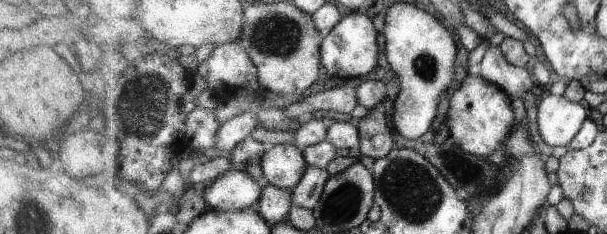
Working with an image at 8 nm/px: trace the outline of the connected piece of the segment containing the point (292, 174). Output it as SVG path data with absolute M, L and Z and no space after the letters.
M284 143L271 147L261 159L267 183L292 191L304 177L308 164L297 145Z

